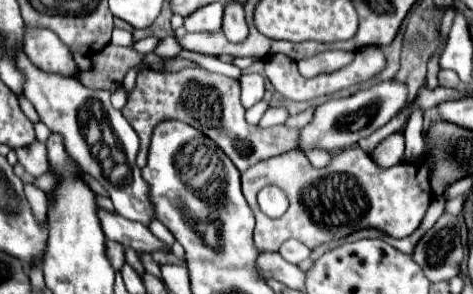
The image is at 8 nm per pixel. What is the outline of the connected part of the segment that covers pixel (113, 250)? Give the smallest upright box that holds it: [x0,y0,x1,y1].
[105,241,125,271]

